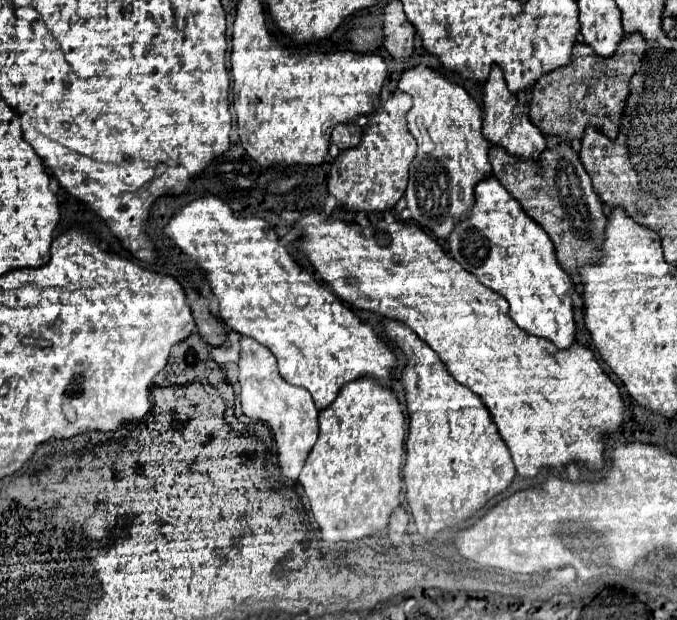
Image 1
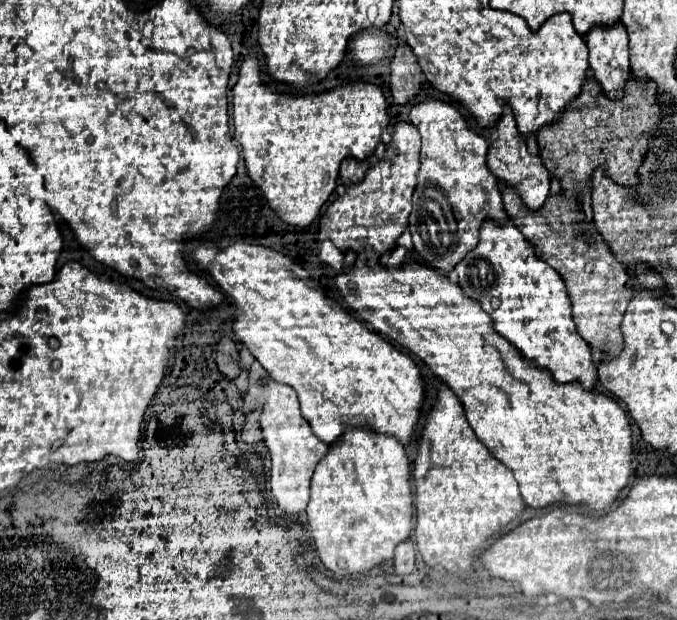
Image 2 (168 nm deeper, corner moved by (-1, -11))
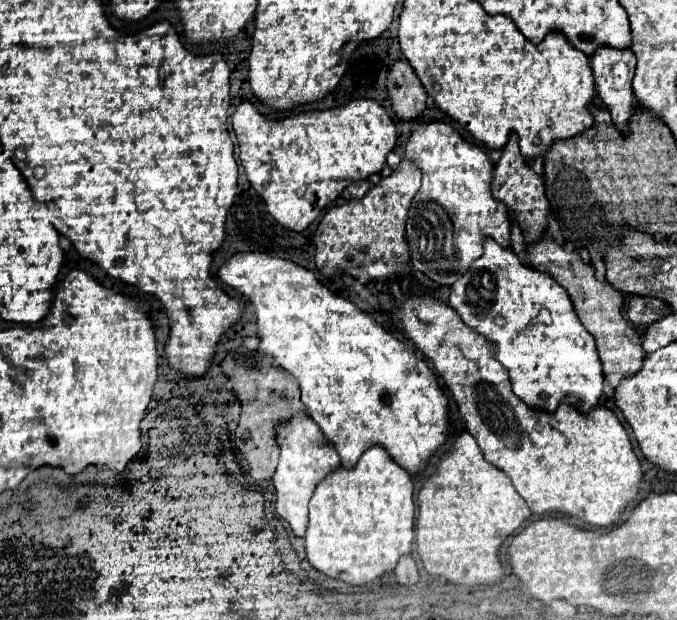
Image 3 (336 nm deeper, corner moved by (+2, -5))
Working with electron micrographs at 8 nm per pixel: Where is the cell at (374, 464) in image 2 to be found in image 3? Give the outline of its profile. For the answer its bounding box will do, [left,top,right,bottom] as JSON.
[305,445,415,585]

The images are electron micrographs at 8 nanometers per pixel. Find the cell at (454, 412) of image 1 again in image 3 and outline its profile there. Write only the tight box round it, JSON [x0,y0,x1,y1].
[417,433,531,587]

